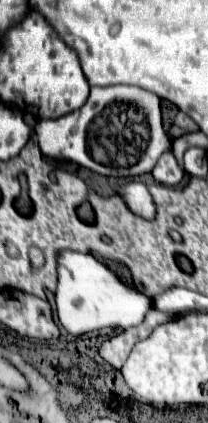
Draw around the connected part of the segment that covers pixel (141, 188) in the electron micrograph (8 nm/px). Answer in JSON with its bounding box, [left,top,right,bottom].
[116,181,156,221]

